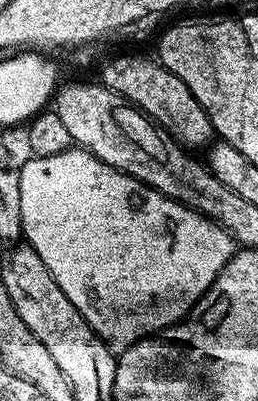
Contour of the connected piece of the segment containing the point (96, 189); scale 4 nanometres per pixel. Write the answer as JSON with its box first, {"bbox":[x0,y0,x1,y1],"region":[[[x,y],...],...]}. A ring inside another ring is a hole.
{"bbox":[18,148,237,348],"region":[[[72,148],[53,156],[44,158],[31,156],[28,159],[24,166],[18,167],[19,183],[21,184],[21,220],[26,245],[31,246],[37,252],[37,256],[41,256],[41,260],[45,260],[45,268],[49,268],[49,272],[53,272],[53,280],[57,280],[57,284],[61,284],[61,292],[65,292],[65,296],[69,296],[69,300],[73,300],[73,304],[81,312],[81,316],[85,316],[87,323],[95,329],[95,333],[108,344],[126,348],[144,336],[158,335],[163,332],[163,329],[166,331],[182,322],[189,311],[199,303],[203,293],[213,284],[213,280],[217,280],[217,276],[223,271],[227,261],[237,252],[235,239],[222,226],[217,225],[210,218],[204,218],[195,210],[190,210],[188,206],[183,206],[177,200],[157,192],[141,180],[123,174],[117,168],[97,160],[97,156],[93,156],[87,150]]]}

